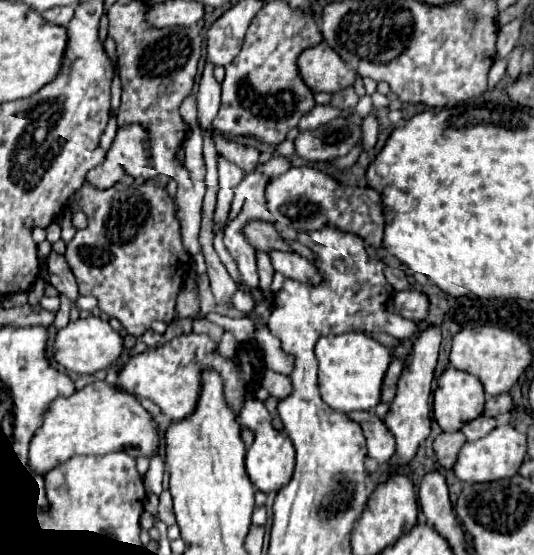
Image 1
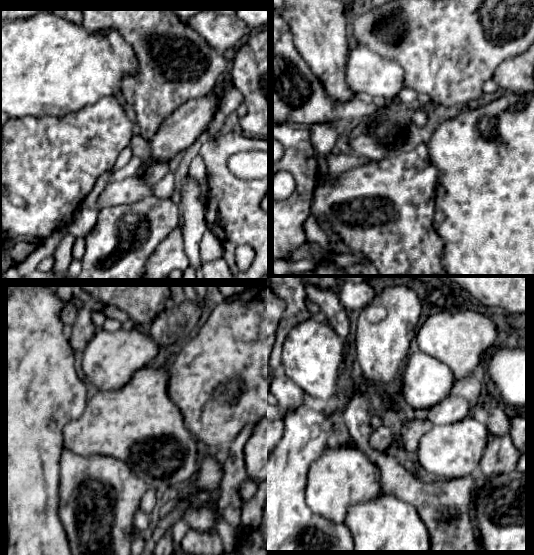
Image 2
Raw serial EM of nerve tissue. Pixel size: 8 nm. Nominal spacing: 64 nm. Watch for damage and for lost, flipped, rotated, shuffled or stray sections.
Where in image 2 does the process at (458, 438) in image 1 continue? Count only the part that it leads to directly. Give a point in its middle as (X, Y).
(414, 430)

